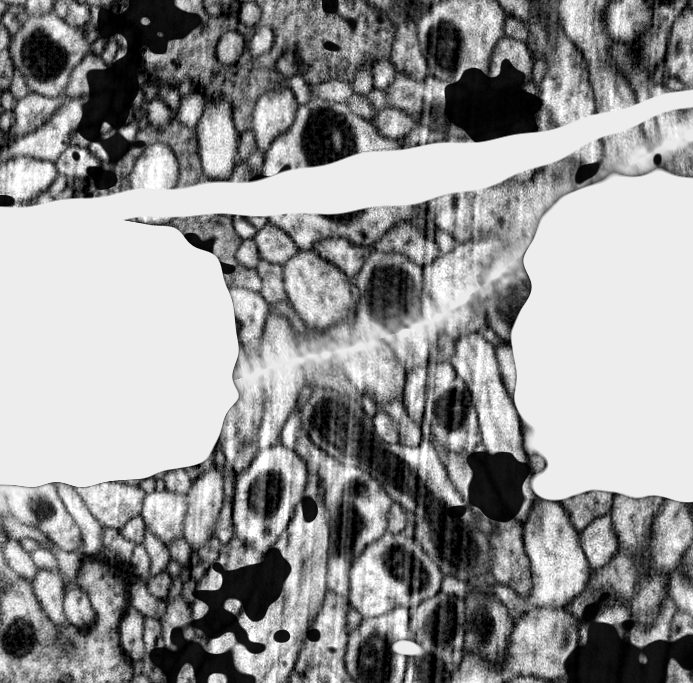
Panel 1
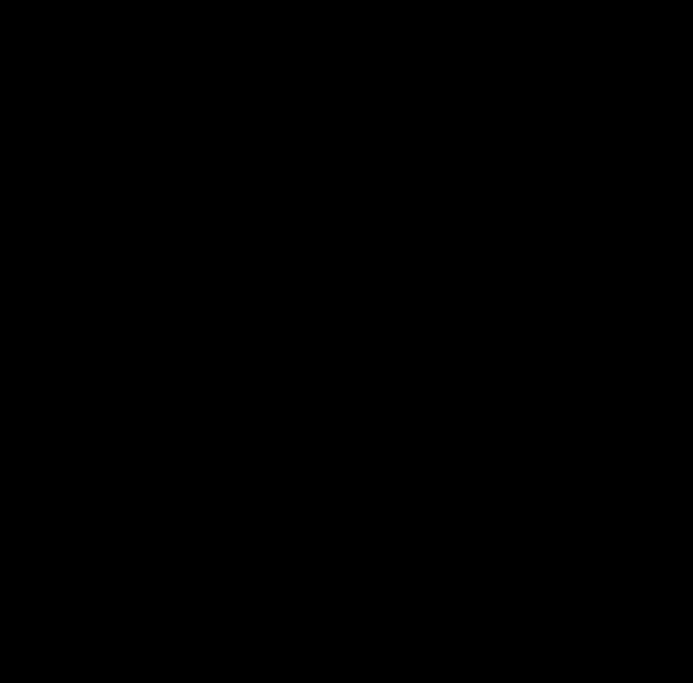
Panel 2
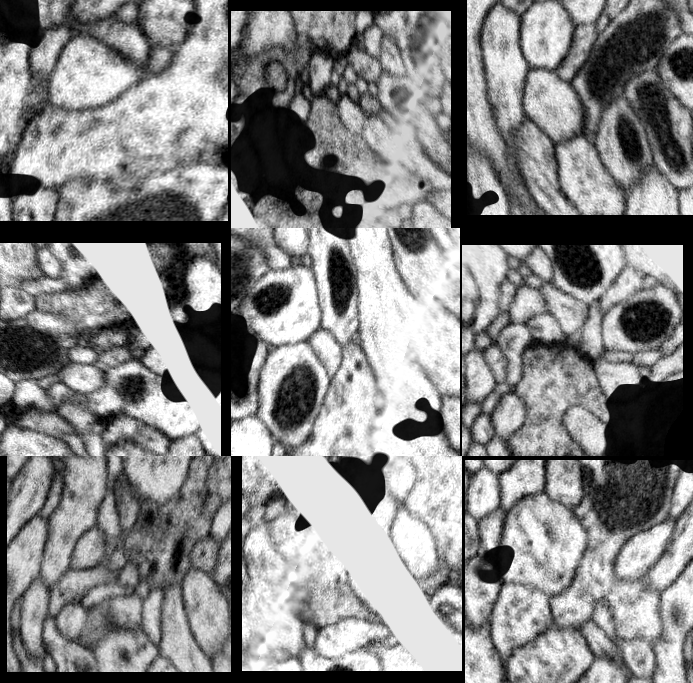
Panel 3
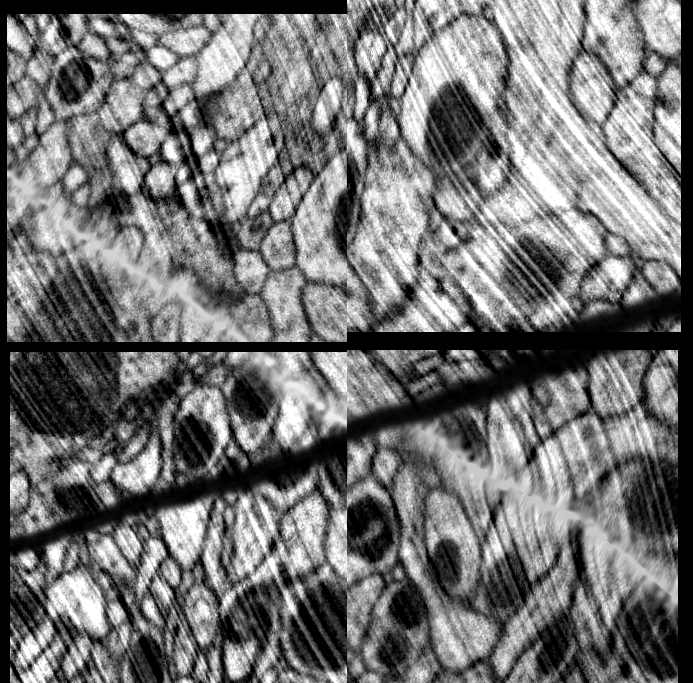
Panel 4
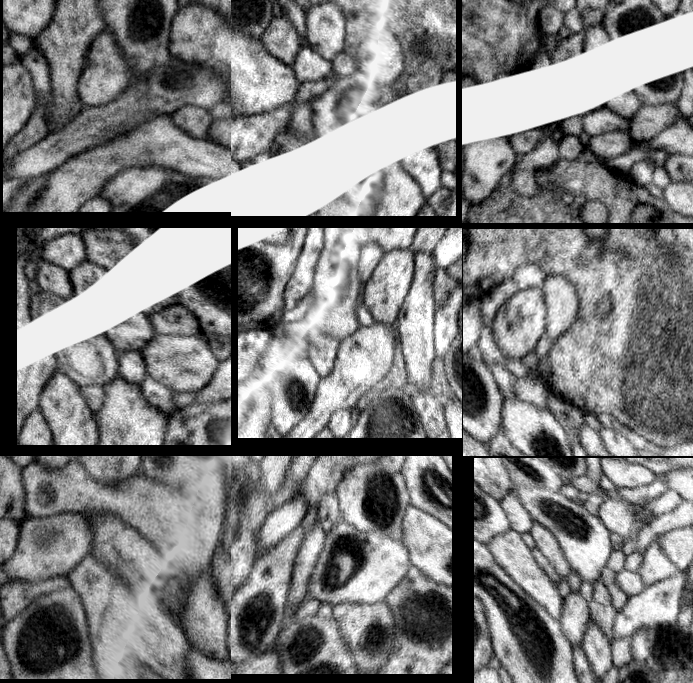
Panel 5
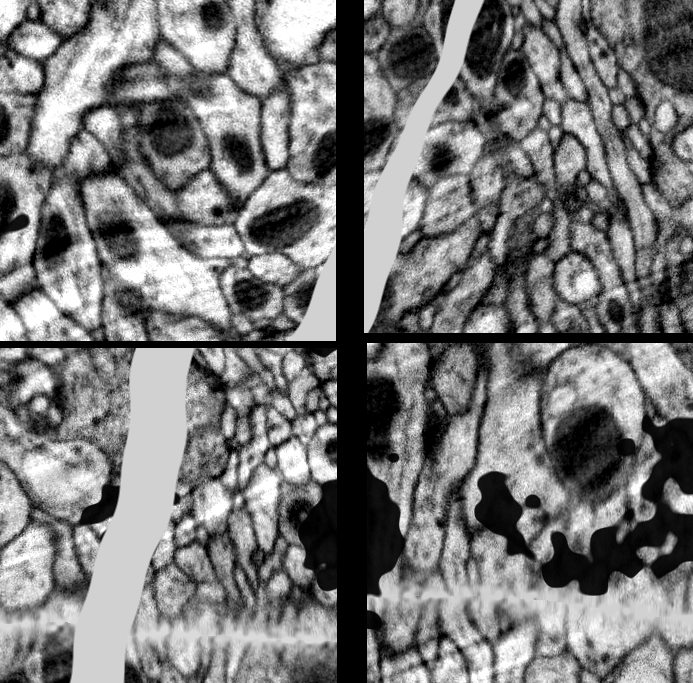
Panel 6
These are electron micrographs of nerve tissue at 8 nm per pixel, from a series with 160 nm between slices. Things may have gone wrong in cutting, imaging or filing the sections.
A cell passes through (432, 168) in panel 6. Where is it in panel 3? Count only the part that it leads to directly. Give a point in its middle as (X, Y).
(417, 261)

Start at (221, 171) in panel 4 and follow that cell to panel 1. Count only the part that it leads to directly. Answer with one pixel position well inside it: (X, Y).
(218, 141)

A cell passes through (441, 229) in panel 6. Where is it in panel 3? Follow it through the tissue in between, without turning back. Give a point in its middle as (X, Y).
(444, 350)

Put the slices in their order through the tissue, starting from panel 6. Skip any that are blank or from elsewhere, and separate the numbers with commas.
6, 4, 5, 1, 3

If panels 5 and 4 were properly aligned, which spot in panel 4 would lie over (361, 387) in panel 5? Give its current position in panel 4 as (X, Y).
(351, 407)

